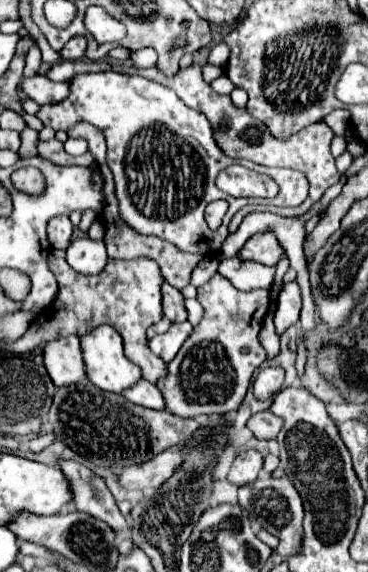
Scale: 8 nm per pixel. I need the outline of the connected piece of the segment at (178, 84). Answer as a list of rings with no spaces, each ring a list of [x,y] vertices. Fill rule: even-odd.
[[[197,65],[187,67],[187,69],[179,69],[179,73],[171,79],[167,79],[161,71],[157,71],[157,67],[149,67],[149,69],[127,67],[127,73],[147,77],[147,79],[159,83],[159,85],[165,85],[165,87],[173,89],[183,99],[185,105],[205,113],[205,117],[209,119],[209,123],[213,127],[215,141],[219,143],[219,147],[227,155],[231,155],[235,159],[249,159],[253,163],[259,163],[259,165],[265,165],[265,167],[289,167],[289,169],[301,171],[309,179],[309,185],[311,185],[307,205],[301,207],[303,213],[325,193],[325,189],[329,189],[331,185],[335,185],[341,179],[341,173],[335,167],[335,157],[331,155],[333,131],[329,129],[329,125],[325,121],[319,121],[315,125],[305,127],[303,131],[295,133],[291,139],[275,139],[273,135],[269,135],[269,131],[263,123],[259,123],[257,119],[251,119],[251,115],[247,115],[247,109],[239,109],[231,103],[229,97],[217,95],[211,89],[211,85],[203,81],[201,73],[197,73]]]

